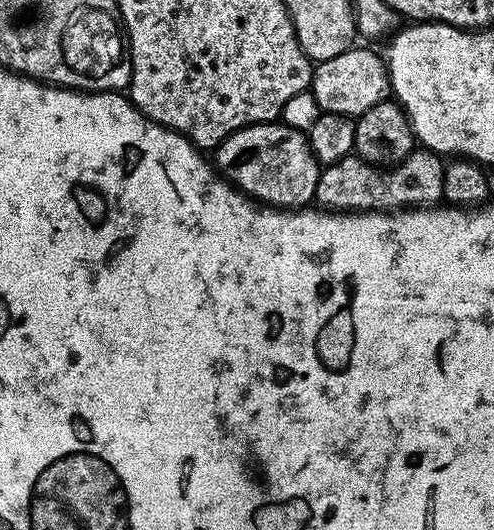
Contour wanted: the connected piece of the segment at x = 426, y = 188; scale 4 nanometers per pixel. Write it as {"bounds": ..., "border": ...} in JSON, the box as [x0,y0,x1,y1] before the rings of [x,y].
{"bounds":[314,147,446,212],"border":[[[419,147],[404,162],[392,168],[378,168],[364,162],[357,154],[325,165],[316,182],[314,200],[323,209],[335,212],[389,212],[407,208],[428,208],[443,199],[446,164],[436,152]]]}

